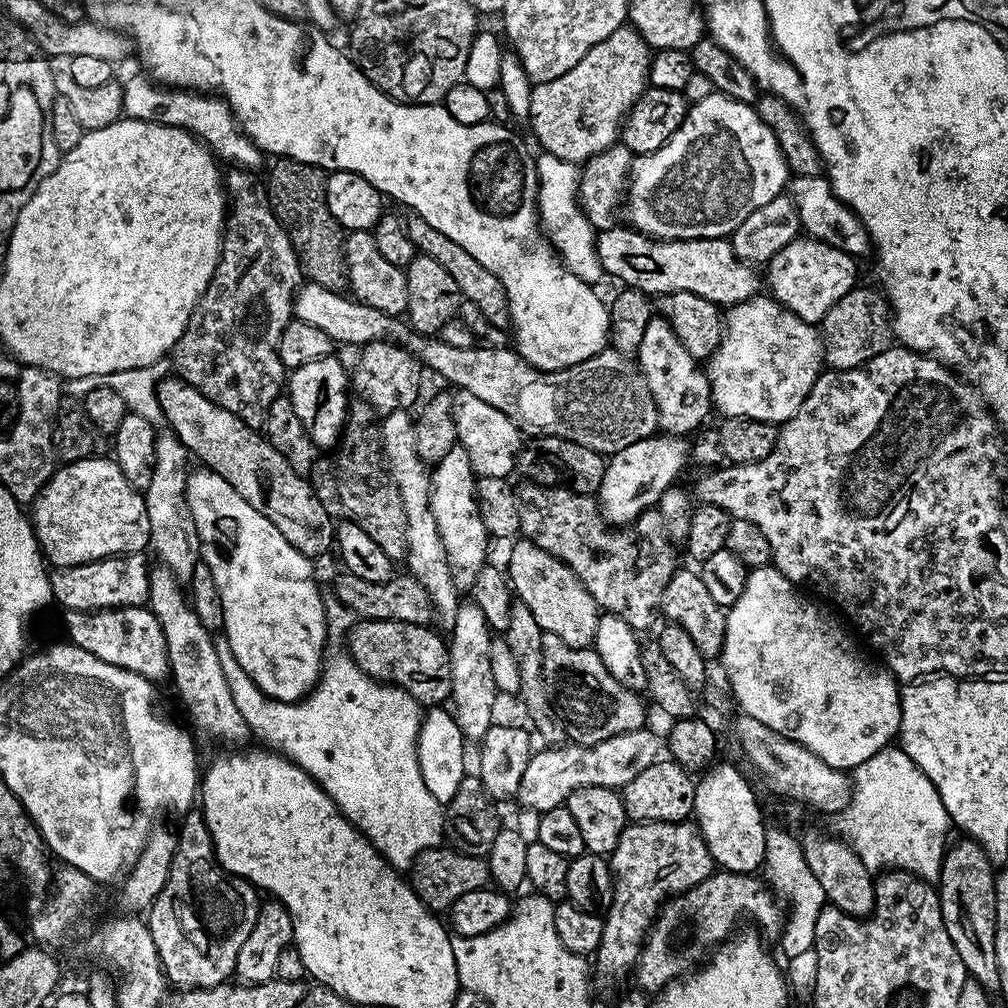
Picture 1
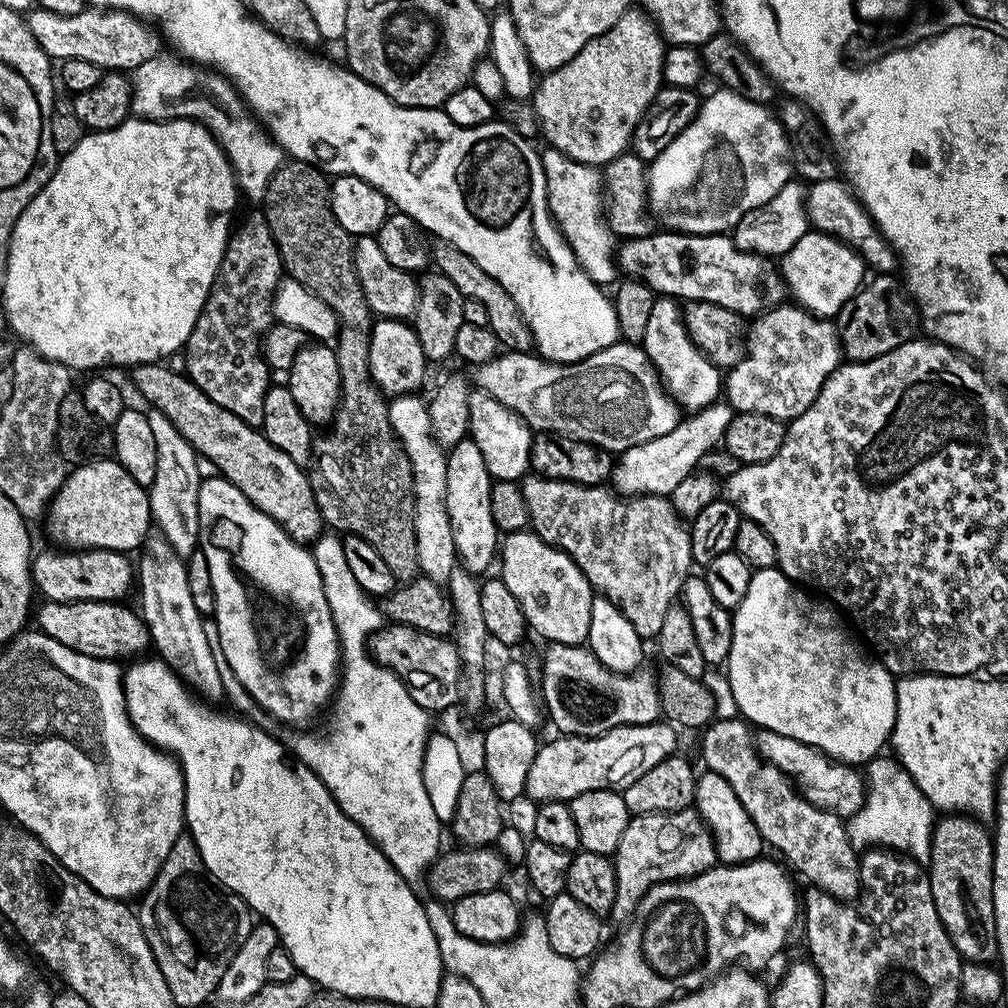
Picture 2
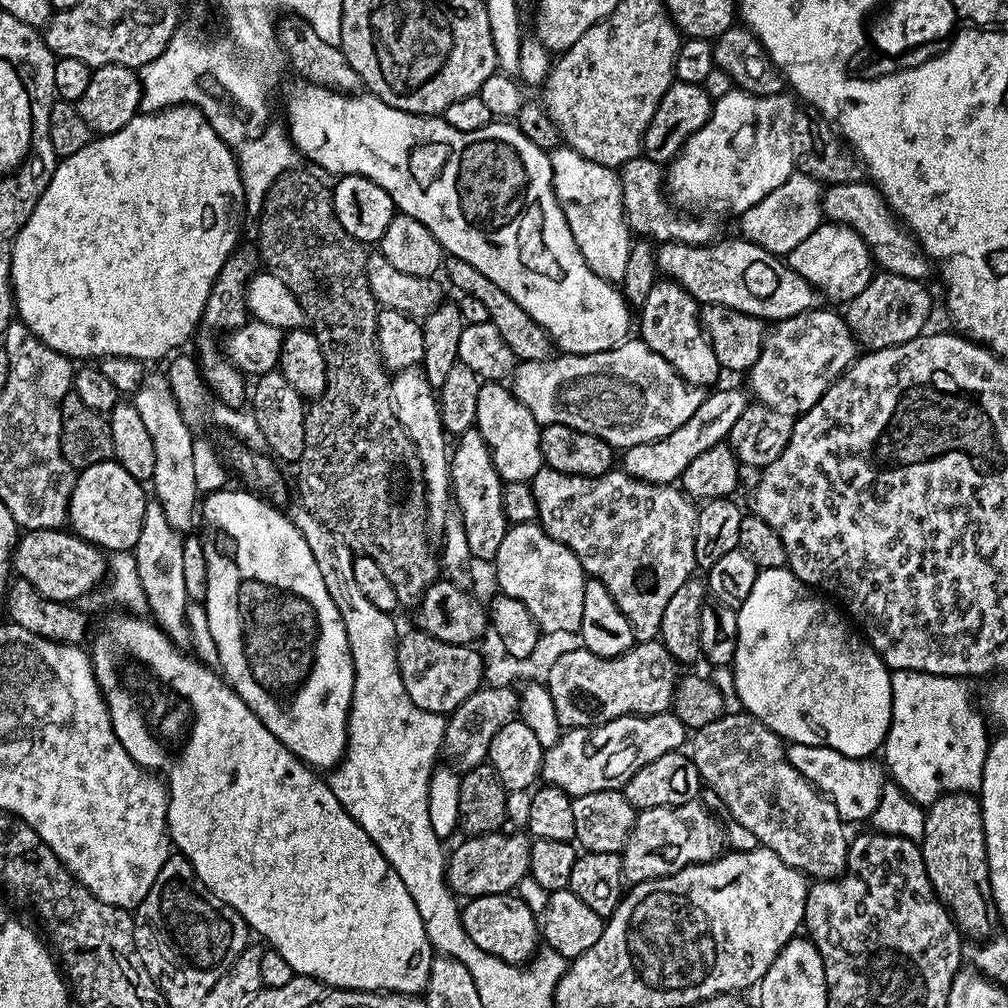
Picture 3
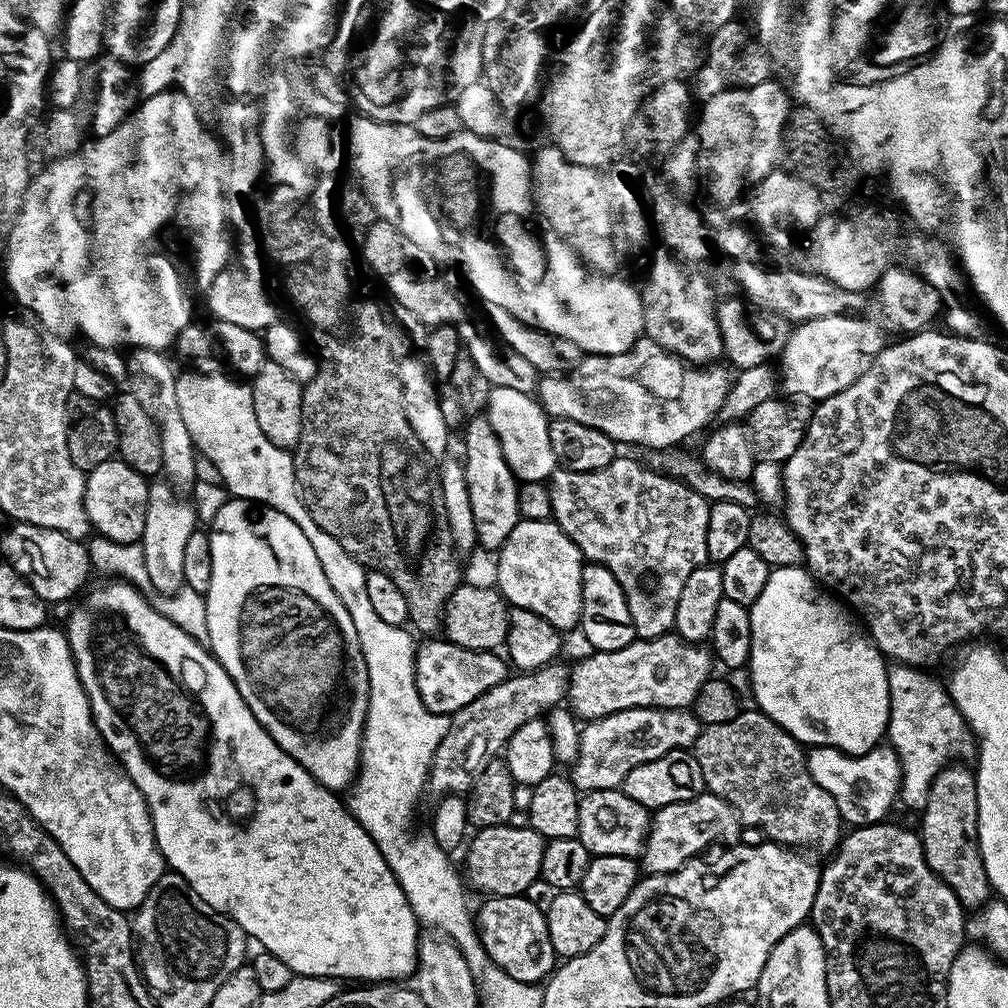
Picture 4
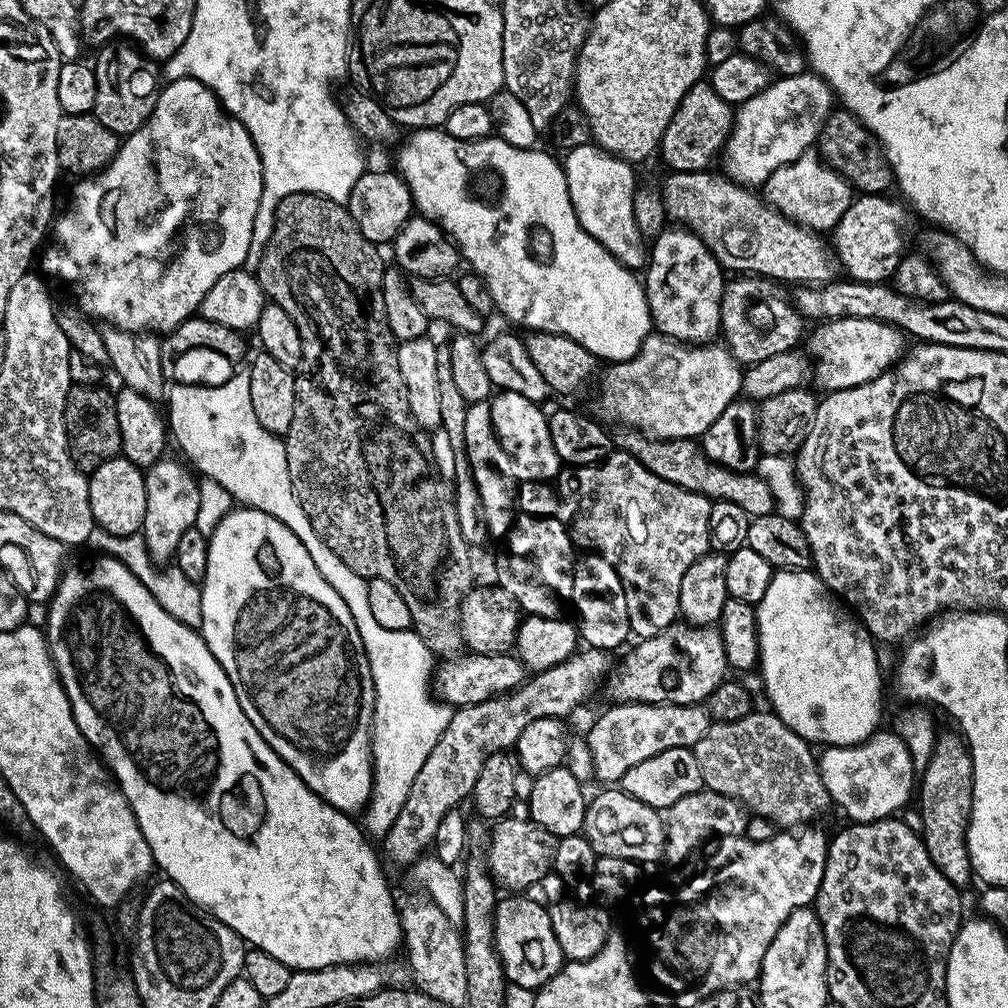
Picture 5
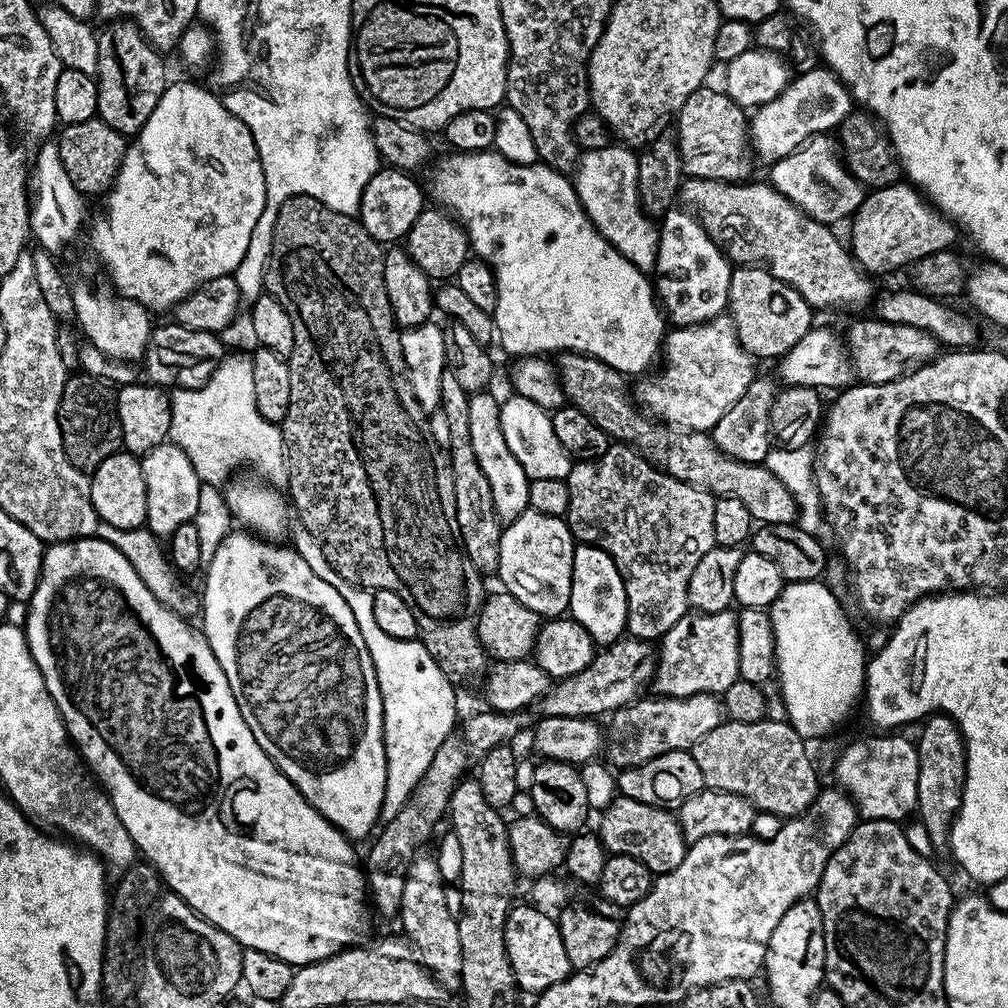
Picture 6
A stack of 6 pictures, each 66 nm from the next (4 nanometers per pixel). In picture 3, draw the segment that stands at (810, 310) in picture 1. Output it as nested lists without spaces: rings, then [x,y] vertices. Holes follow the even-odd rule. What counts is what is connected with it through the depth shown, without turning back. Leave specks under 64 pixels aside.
[[[831,222],[820,223],[814,230],[814,234],[810,234],[810,238],[798,242],[798,246],[794,246],[794,250],[788,252],[786,263],[789,268],[802,274],[802,278],[806,278],[806,282],[810,282],[810,286],[815,288],[821,297],[828,299],[829,296],[830,299],[841,300],[841,302],[850,301],[858,294],[862,294],[862,290],[866,290],[874,275],[872,249],[866,246],[866,242],[850,226]]]

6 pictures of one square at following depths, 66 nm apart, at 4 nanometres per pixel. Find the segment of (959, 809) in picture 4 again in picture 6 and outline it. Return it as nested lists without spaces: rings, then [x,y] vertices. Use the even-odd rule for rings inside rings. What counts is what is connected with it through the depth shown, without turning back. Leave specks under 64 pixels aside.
[[[932,714],[923,721],[924,729],[916,744],[918,754],[918,817],[928,831],[928,840],[936,848],[949,847],[948,833],[956,819],[956,811],[964,798],[964,783],[968,777],[968,746],[962,730],[947,714]]]

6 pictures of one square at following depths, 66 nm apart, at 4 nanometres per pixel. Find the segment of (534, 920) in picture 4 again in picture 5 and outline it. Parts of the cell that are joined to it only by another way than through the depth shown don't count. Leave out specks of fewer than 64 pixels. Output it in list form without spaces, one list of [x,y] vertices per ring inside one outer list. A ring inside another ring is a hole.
[[[508,894],[497,899],[496,953],[504,967],[504,978],[509,985],[517,988],[538,989],[558,970],[563,968],[566,961],[562,954],[562,946],[558,946],[558,938],[554,936],[552,914],[547,907],[543,908],[536,900],[531,900],[528,894]]]

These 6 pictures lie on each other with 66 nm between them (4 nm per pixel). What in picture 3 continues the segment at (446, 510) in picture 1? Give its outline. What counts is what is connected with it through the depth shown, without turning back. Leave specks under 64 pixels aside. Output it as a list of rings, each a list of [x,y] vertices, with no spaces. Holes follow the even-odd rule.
[[[475,427],[466,430],[455,441],[454,447],[450,452],[450,467],[452,469],[450,492],[454,497],[455,507],[460,511],[462,522],[465,524],[470,554],[477,561],[495,561],[498,554],[498,546],[502,546],[502,538],[507,534],[510,527],[502,510],[502,490],[504,489],[504,484],[500,479],[500,475],[496,473],[496,467],[492,464],[492,455],[482,438],[482,434],[477,432]]]

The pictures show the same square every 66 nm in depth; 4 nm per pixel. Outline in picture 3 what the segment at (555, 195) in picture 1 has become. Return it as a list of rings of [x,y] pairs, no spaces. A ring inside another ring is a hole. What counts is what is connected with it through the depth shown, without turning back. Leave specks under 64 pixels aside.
[[[559,146],[548,152],[550,170],[552,171],[552,189],[560,203],[562,214],[570,226],[570,234],[574,234],[574,242],[590,270],[609,282],[618,282],[626,274],[626,262],[630,258],[633,237],[630,235],[628,221],[624,219],[624,203],[622,202],[622,186],[619,175],[613,169],[602,166],[598,162],[590,162],[590,158],[582,158],[573,148]]]

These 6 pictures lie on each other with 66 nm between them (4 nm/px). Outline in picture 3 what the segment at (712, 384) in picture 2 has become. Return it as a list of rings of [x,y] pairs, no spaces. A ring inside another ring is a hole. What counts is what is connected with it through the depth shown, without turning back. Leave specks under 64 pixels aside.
[[[667,278],[657,279],[654,290],[646,298],[646,302],[638,310],[640,316],[639,339],[646,342],[650,350],[662,354],[676,373],[688,384],[712,386],[722,369],[714,350],[700,325],[701,305],[680,284]]]

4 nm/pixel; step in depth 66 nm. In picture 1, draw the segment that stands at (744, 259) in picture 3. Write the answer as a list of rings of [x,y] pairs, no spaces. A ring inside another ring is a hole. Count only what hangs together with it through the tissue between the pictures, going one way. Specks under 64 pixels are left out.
[[[631,226],[620,227],[602,228],[596,232],[596,253],[605,273],[621,280],[621,285],[637,288],[652,298],[689,292],[721,306],[741,304],[757,295],[757,269],[739,260],[727,239],[655,240]]]

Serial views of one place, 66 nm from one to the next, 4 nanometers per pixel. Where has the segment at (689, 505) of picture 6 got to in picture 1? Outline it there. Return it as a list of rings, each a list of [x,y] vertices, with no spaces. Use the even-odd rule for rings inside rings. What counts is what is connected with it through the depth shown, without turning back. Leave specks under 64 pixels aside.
[[[528,482],[525,485],[525,488],[521,487],[518,492],[520,530],[523,539],[529,540],[536,548],[546,550],[554,558],[570,566],[572,573],[584,583],[588,593],[595,598],[597,605],[605,613],[622,617],[625,622],[637,630],[650,627],[656,612],[658,616],[666,586],[678,570],[677,549],[668,542],[651,544],[648,540],[635,540],[628,530],[613,530],[600,515],[597,501],[591,495],[574,492],[568,486],[553,486],[535,482]]]

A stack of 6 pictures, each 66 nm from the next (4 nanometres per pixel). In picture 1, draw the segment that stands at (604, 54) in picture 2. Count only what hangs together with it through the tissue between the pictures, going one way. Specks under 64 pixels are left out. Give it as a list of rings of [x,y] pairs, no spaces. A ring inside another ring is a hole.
[[[625,26],[614,30],[610,38],[602,38],[562,78],[535,85],[530,94],[527,123],[543,151],[566,162],[580,166],[594,154],[617,143],[620,125],[632,104],[649,87],[648,67],[652,52],[635,28]]]

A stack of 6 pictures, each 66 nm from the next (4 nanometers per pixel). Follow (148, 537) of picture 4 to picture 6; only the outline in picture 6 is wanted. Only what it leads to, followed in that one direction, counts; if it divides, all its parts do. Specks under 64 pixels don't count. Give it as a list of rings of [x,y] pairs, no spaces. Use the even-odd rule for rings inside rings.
[[[165,442],[154,450],[143,453],[140,460],[140,469],[146,482],[146,527],[153,535],[157,538],[170,538],[178,530],[178,526],[195,521],[198,514],[201,482],[194,470],[194,466],[190,466],[190,458],[186,458],[186,454],[177,444]]]

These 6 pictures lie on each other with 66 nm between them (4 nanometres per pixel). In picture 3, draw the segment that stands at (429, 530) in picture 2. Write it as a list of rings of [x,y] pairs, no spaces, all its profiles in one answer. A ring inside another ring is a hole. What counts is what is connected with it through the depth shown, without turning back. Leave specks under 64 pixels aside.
[[[423,367],[407,368],[395,373],[390,380],[390,402],[394,418],[410,434],[410,442],[418,450],[424,471],[424,490],[428,493],[428,526],[433,533],[444,531],[446,514],[450,509],[452,469],[450,467],[450,440],[440,418],[440,405],[434,386],[426,378]]]

